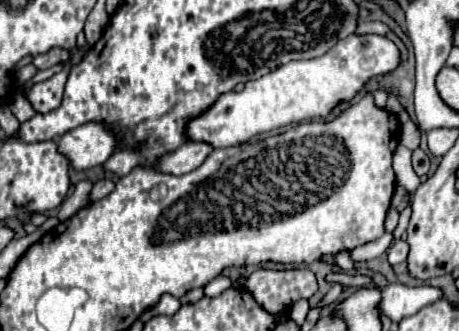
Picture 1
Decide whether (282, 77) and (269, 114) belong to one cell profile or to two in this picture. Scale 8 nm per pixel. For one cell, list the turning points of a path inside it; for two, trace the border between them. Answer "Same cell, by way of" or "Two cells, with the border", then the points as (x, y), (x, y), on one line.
Same cell, by way of (272, 98)

